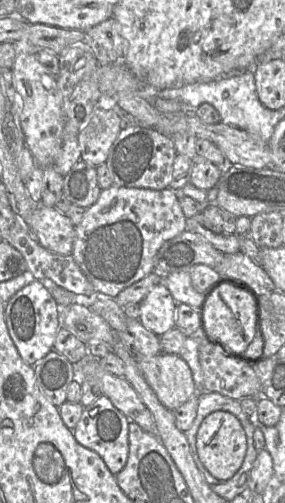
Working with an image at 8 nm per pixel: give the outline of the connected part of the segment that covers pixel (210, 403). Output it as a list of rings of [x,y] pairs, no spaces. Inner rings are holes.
[[[198,392],[198,411],[196,418],[189,430],[185,432],[186,438],[190,444],[191,452],[194,457],[199,471],[204,476],[205,480],[211,485],[221,484],[226,481],[220,481],[210,474],[210,472],[203,465],[197,450],[197,433],[203,420],[212,412],[228,411],[236,417],[243,416],[249,418],[241,407],[239,400],[235,400],[215,392]]]

